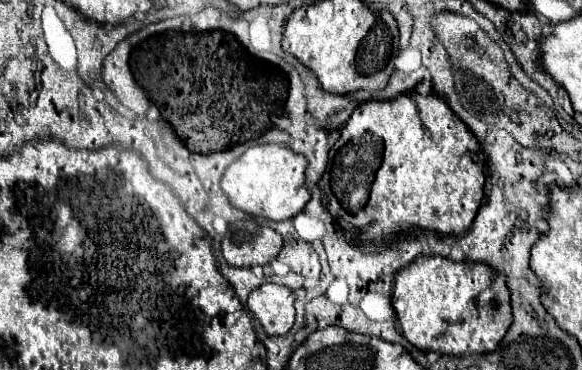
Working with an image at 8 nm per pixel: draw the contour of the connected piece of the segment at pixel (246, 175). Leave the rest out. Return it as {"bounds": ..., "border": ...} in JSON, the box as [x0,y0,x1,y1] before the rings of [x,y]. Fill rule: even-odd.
{"bounds":[221,142,309,220],"border":[[[269,142],[247,148],[223,174],[221,188],[229,196],[231,204],[247,214],[265,216],[269,220],[287,220],[303,212],[309,202],[309,188],[305,184],[307,158],[291,152],[289,146]]]}

